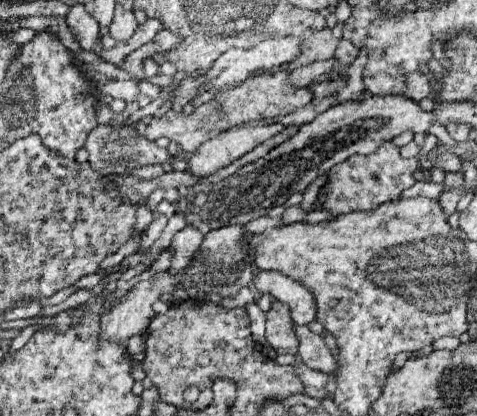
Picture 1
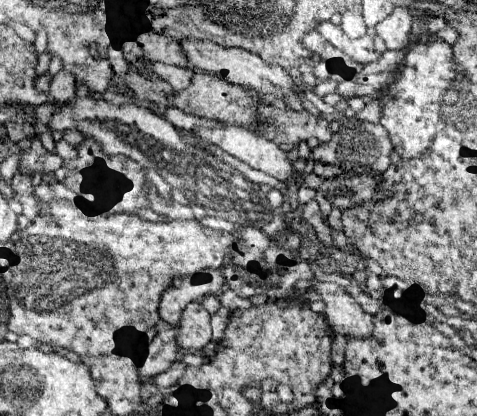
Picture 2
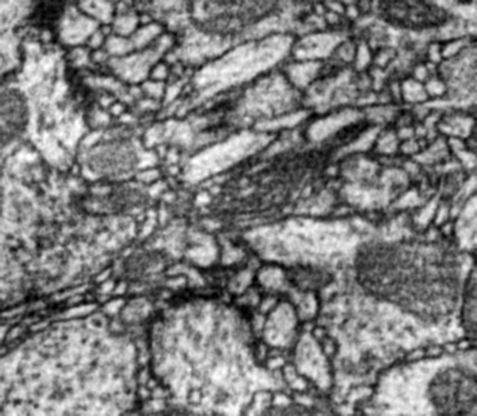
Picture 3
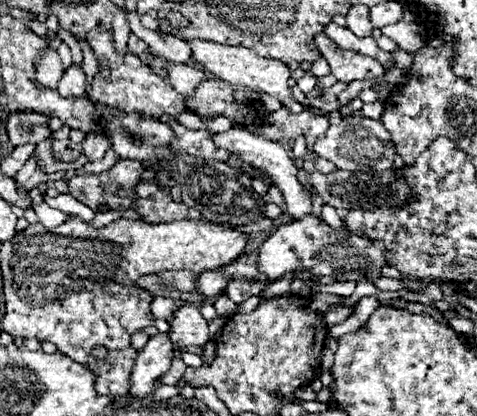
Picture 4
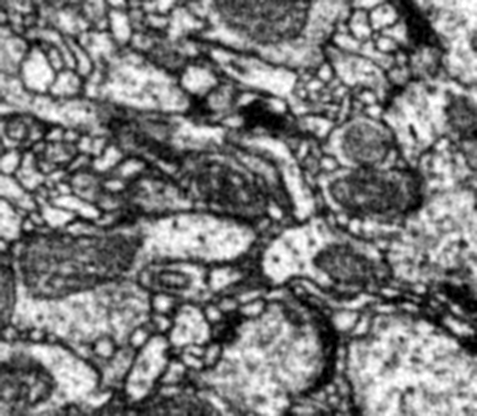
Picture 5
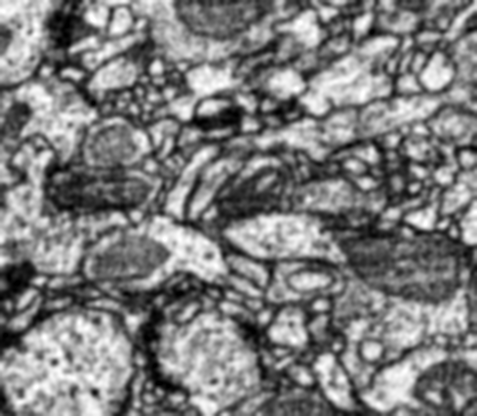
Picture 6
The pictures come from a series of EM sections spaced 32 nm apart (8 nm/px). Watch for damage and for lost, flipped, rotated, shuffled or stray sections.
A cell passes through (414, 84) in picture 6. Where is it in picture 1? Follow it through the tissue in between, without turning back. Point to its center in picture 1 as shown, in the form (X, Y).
(418, 84)

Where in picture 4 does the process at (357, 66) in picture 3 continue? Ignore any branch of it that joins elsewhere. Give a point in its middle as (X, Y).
(121, 31)

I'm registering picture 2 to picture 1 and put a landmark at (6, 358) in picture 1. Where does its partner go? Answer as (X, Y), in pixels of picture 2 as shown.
(470, 358)

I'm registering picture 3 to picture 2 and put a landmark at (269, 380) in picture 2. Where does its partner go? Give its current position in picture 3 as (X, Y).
(209, 383)

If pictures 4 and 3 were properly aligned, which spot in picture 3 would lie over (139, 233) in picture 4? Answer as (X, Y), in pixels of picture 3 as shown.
(339, 228)

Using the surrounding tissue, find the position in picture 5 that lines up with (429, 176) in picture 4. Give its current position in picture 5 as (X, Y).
(428, 180)

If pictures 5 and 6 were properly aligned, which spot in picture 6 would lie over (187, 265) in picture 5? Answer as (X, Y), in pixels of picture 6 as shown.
(293, 266)

